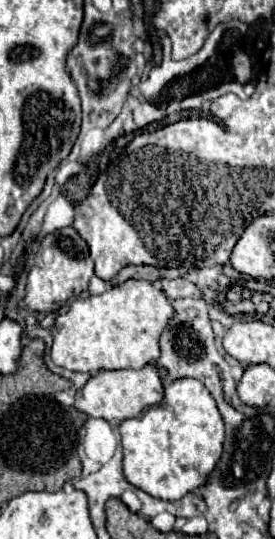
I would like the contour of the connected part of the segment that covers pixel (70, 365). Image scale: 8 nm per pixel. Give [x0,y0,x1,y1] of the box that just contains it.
[50,279,174,375]

